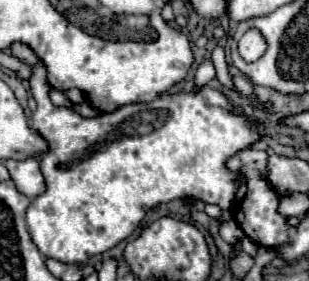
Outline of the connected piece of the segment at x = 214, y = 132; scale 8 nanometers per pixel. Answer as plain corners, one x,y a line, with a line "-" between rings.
43,63
29,81
37,101
31,127
47,139
49,151
41,157
47,189
27,209
27,227
45,257
83,263
101,255
127,239
147,209
173,199
195,197
231,209
241,173
231,171
227,161
259,143
261,123
235,107
223,91
205,85
85,119
71,107
51,103

